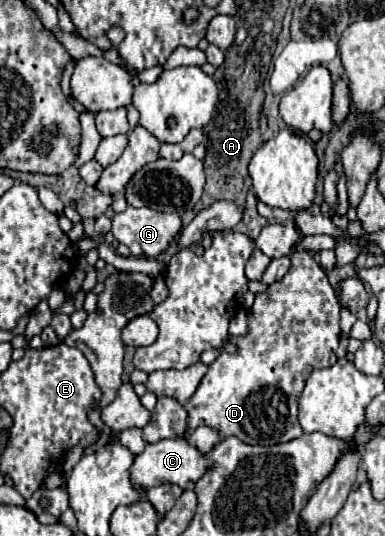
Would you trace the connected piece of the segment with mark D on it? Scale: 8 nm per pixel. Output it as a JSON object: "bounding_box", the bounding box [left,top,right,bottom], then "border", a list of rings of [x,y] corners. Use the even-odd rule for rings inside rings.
{"bounding_box":[187,251,341,445],"border":[[[299,251],[291,257],[291,269],[279,281],[267,287],[267,291],[255,295],[255,303],[247,313],[247,335],[229,337],[225,341],[235,345],[235,353],[227,353],[225,345],[219,349],[219,357],[209,365],[197,391],[187,401],[189,429],[207,425],[217,429],[223,437],[239,437],[247,445],[279,445],[303,435],[297,421],[297,405],[301,389],[313,369],[331,365],[331,357],[339,345],[339,313],[341,305],[333,287],[327,281],[325,271],[319,267],[315,255]]]}

